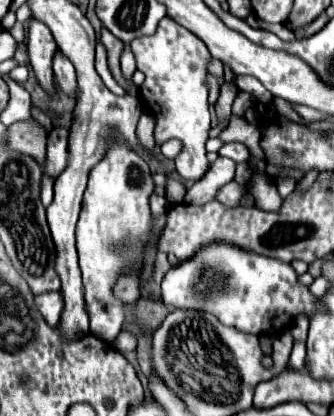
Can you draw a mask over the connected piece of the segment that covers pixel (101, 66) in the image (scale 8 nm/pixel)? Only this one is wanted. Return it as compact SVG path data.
M102 43L96 45L96 71L98 71L98 75L100 75L102 81L104 81L104 85L106 85L110 91L118 91L118 83L114 81L110 69L108 69L108 63L106 63L106 51L104 51Z

